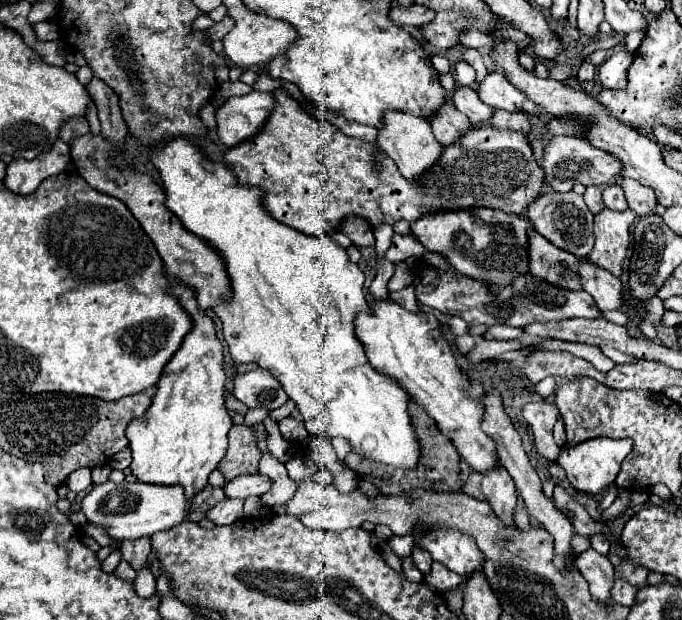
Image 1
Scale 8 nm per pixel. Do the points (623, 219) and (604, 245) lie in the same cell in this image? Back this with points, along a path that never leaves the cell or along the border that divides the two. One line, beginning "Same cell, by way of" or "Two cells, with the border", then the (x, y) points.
Same cell, by way of (604, 244)

